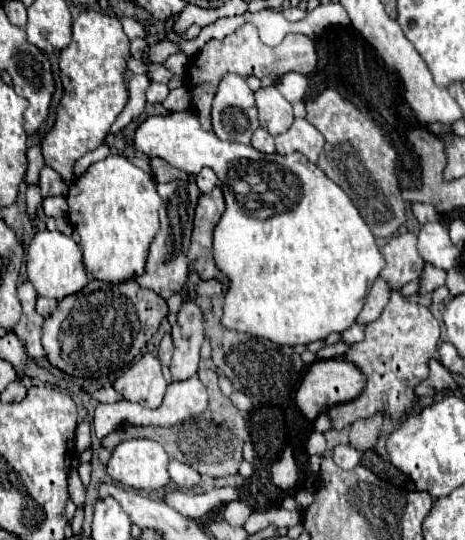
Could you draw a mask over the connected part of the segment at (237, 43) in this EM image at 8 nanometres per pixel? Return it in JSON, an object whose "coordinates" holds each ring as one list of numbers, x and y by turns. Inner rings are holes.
{"coordinates":[[244,23,242,27,238,27,232,35,220,39,212,39,204,45,204,49,190,61,188,65,188,87,192,93,192,109,196,113,196,117,202,123,204,131,212,131,212,117,210,117,210,109,212,109,212,101,218,89,220,79,226,73,236,73,242,77,272,77,278,79,284,73,290,71,298,71,302,75,308,75,310,71,314,71,316,67,316,49,314,49,314,41,306,35,298,35,298,33,288,33,284,37,284,41,276,47,268,47,260,41,258,29,252,23]]}

